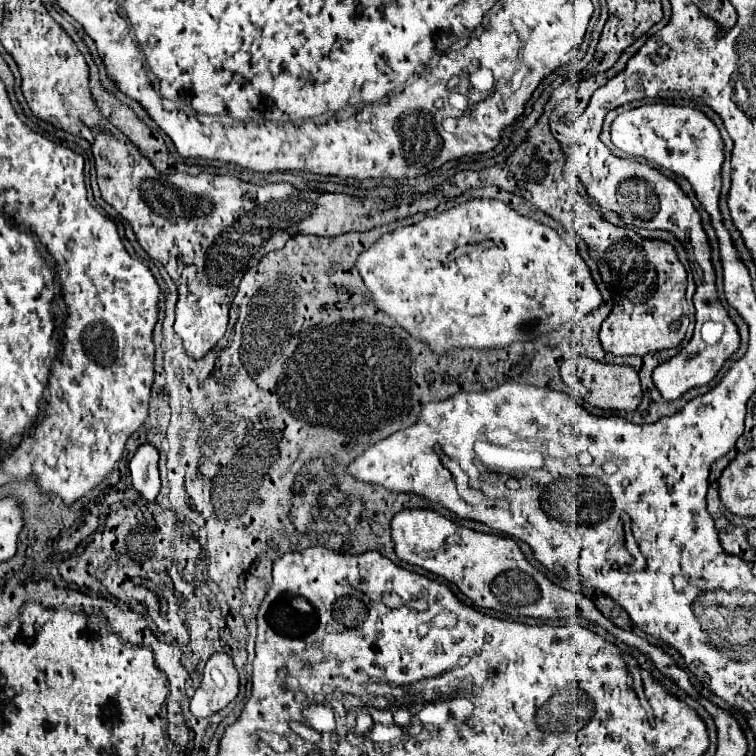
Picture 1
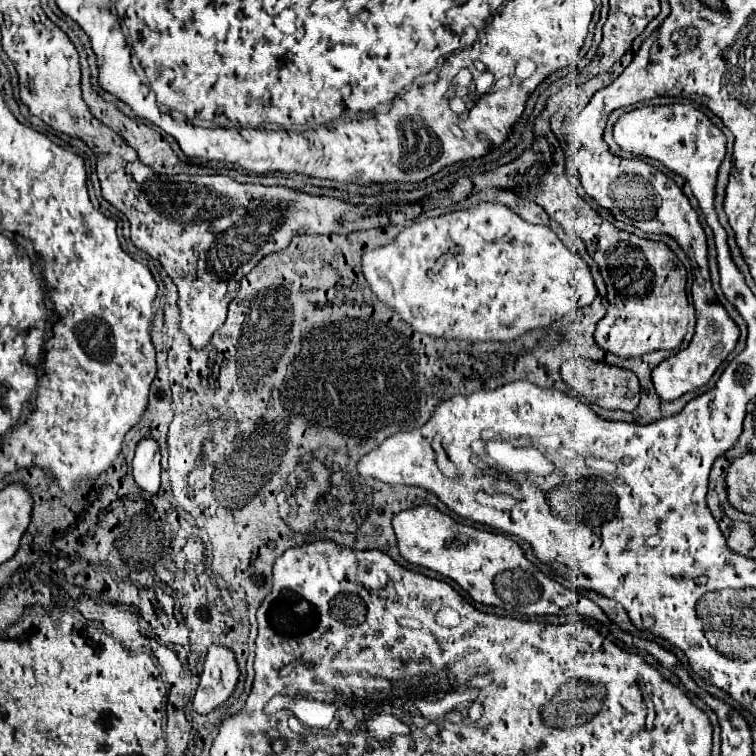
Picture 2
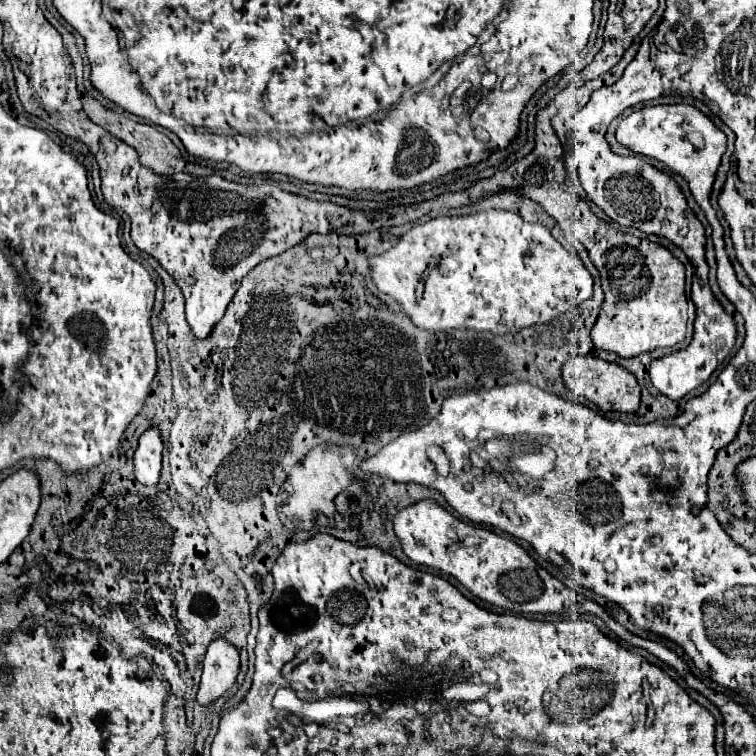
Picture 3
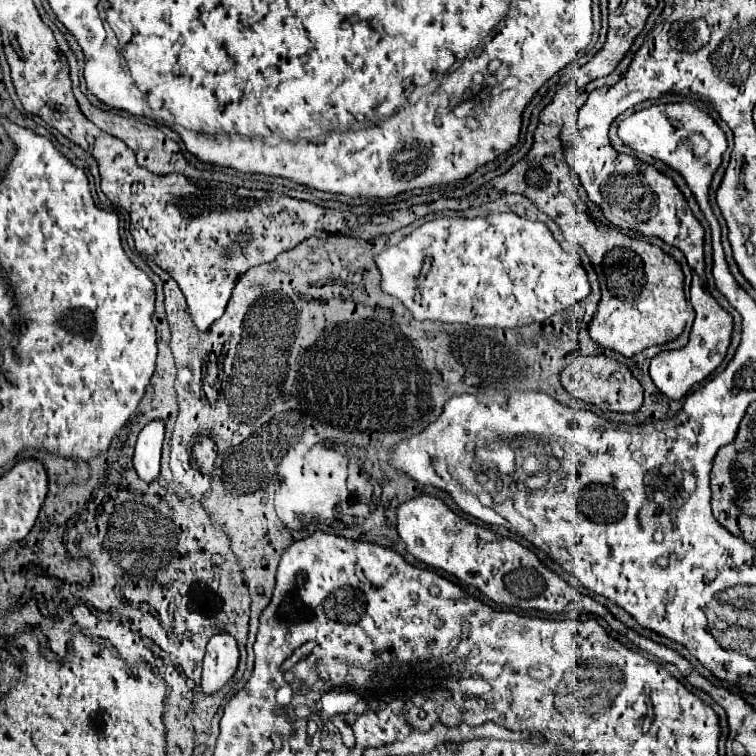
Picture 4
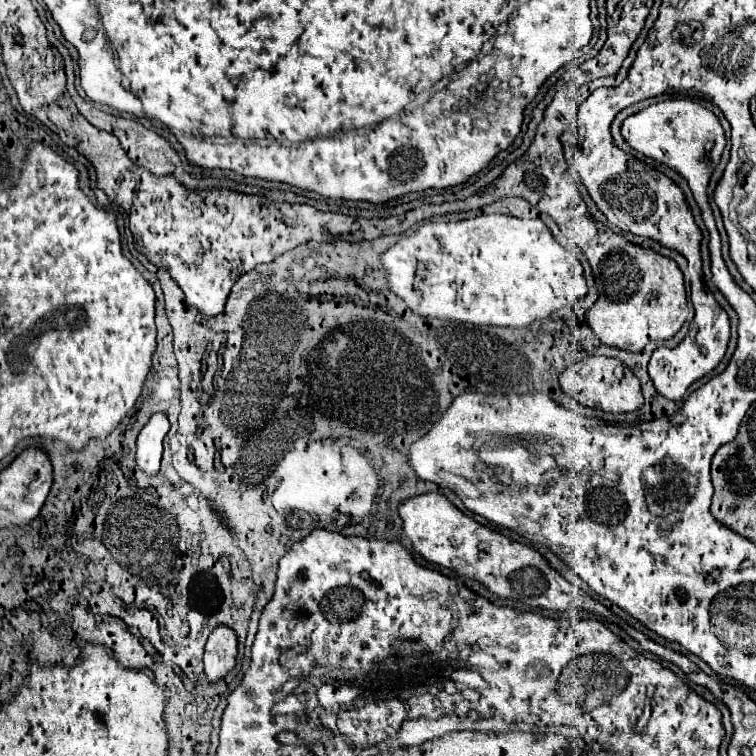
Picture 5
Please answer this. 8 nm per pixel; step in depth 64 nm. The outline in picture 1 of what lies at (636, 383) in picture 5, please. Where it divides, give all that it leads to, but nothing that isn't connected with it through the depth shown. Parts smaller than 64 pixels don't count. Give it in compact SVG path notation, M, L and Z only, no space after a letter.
M578 356L572 360L566 360L560 366L562 380L568 388L576 390L588 404L604 410L636 410L642 402L642 386L638 372L630 366L614 366L614 364L602 364L598 360Z

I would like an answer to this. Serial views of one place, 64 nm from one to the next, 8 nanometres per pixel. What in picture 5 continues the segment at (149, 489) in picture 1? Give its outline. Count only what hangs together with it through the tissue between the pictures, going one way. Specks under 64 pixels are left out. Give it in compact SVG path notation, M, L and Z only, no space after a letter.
M154 414L148 424L138 434L138 450L136 450L136 466L148 476L156 476L162 460L162 442L168 434L170 424L164 414Z

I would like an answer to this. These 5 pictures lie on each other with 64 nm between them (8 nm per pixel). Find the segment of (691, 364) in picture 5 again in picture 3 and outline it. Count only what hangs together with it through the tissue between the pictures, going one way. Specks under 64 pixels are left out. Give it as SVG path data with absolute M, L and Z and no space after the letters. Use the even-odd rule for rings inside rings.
M694 276L690 299L696 299L693 303L698 316L696 316L694 322L692 342L688 344L688 348L678 350L678 352L672 352L670 356L664 356L660 360L654 360L652 366L650 366L650 380L652 380L652 384L660 390L660 394L664 394L670 400L680 400L690 390L694 390L694 388L702 386L704 382L708 382L708 378L712 376L712 372L724 362L724 358L730 354L730 350L732 350L732 346L736 342L734 318L724 312L724 308L720 306L720 302L716 298L708 298L712 295L713 293L709 285L706 282L700 282ZM714 320L716 322L722 320L720 330L718 330L718 324L714 326Z

